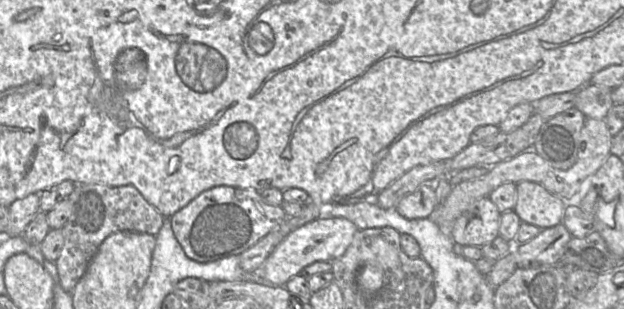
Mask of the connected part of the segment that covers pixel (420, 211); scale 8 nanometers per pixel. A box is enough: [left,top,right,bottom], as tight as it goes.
[397,183,437,219]

